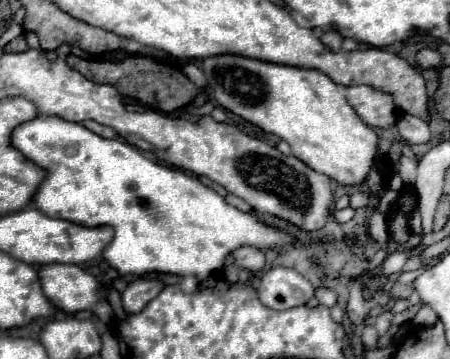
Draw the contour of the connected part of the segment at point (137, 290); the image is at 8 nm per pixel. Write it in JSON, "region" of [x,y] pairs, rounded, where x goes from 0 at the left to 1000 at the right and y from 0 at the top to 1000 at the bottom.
{"region":[[[304,774],[300,786],[291,786],[278,813],[269,819],[273,830],[273,858],[282,875],[300,875],[313,869],[322,858],[322,847],[331,836],[340,836],[358,808],[362,808],[362,786],[353,774]]]}

